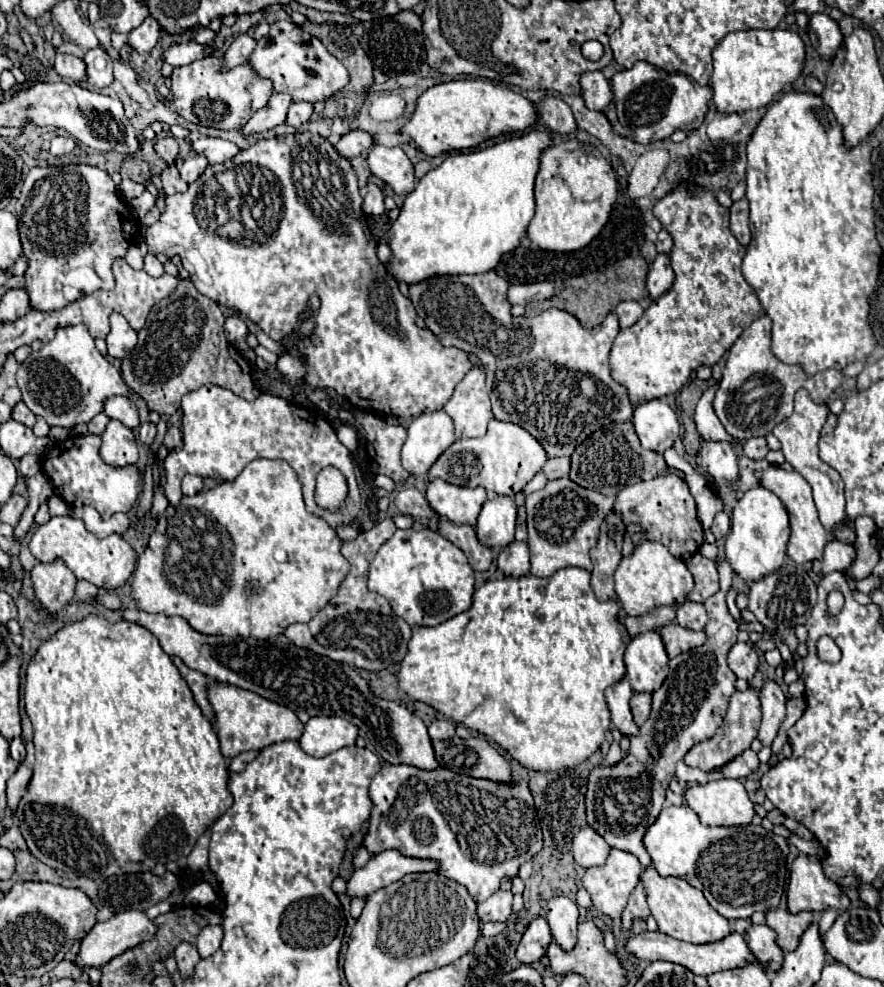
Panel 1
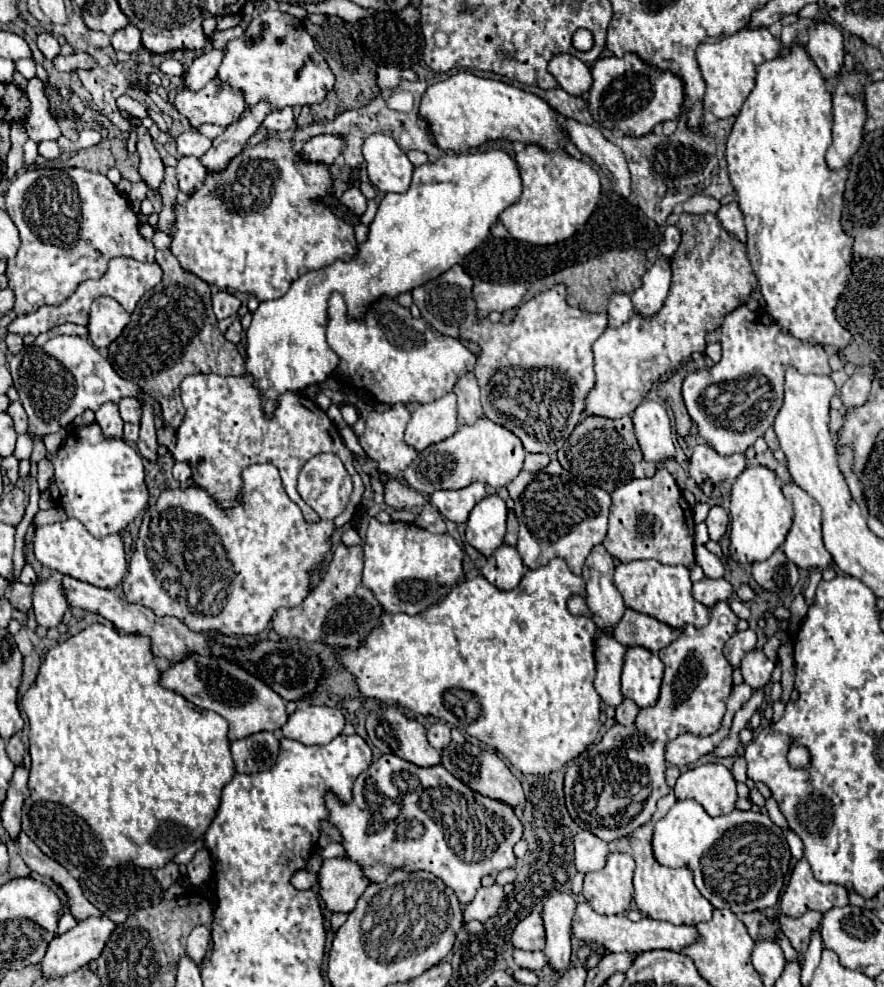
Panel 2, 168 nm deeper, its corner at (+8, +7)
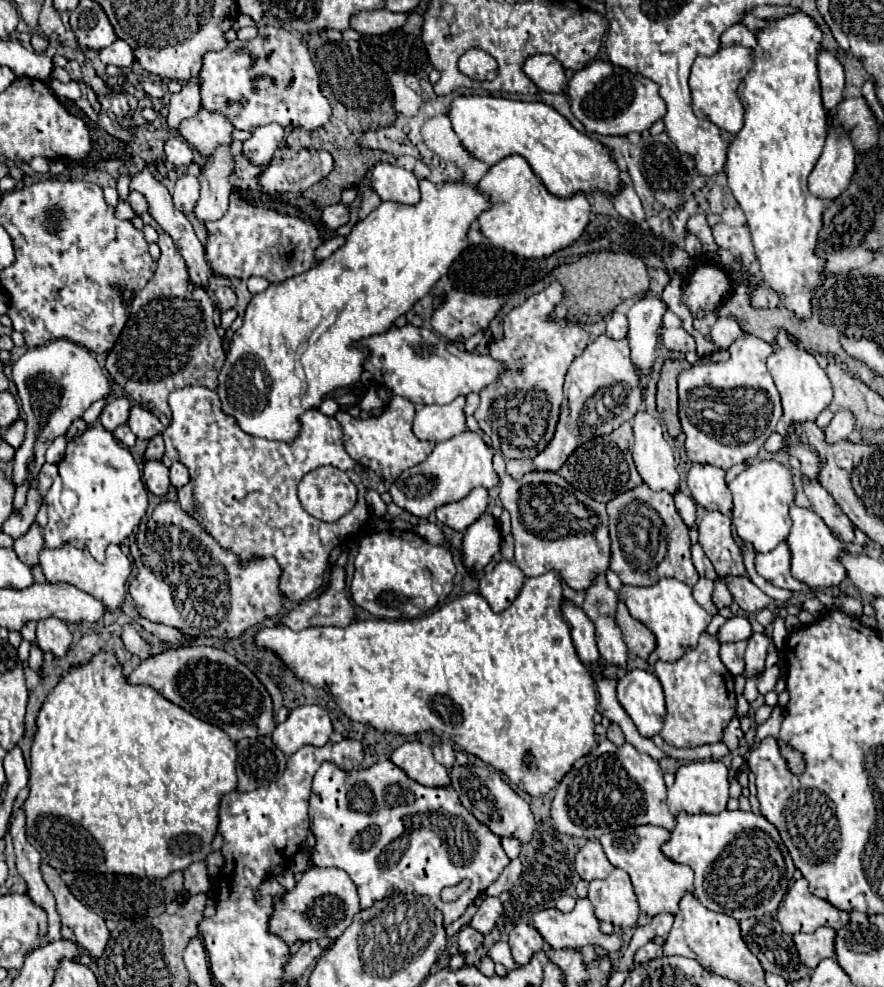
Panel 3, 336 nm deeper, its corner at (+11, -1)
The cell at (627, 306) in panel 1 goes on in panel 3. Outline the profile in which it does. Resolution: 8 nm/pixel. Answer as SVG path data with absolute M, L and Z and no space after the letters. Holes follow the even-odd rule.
M614 312L610 318L608 318L608 326L606 326L606 334L614 340L622 340L626 338L628 334L628 320L624 314L620 312Z

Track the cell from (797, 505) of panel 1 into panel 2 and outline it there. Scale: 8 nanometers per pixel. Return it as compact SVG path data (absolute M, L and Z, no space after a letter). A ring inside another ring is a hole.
M785 482L783 484L783 494L785 498L793 504L793 510L795 510L795 518L793 518L793 526L787 534L787 540L783 542L783 552L785 556L801 566L801 568L827 568L831 564L831 554L827 552L823 540L821 540L821 508L817 504L815 498L811 498L803 488L799 488L795 482Z

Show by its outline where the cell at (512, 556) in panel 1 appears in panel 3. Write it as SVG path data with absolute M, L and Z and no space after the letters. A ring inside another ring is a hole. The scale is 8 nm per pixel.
M500 560L492 572L488 572L480 582L480 594L486 598L494 612L508 608L518 596L524 584L522 570L508 560Z

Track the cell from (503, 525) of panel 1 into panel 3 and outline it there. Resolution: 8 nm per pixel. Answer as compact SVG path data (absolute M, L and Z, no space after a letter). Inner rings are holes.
M492 514L480 516L466 532L464 532L464 544L462 544L462 558L466 568L474 568L472 572L478 572L484 568L492 556L500 550L500 530Z

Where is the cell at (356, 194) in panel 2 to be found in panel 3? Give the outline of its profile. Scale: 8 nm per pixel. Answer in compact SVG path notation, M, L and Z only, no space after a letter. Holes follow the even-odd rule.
M334 204L334 206L326 206L322 210L322 224L328 230L336 230L338 226L348 222L348 208L342 204Z

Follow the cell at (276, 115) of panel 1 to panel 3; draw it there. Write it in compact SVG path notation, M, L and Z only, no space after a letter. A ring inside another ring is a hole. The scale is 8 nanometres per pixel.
M218 146L212 154L212 160L208 160L206 168L200 174L202 192L200 200L194 206L194 216L200 220L200 224L220 220L228 210L228 196L232 192L228 176L232 168L234 164L230 156L230 146Z

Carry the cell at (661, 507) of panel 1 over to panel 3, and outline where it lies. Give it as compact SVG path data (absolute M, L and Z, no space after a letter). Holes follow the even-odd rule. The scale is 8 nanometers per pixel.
M646 484L628 490L606 504L610 516L612 562L610 570L618 574L622 584L648 586L662 578L676 578L688 586L698 582L698 572L690 558L688 528L680 520L674 498L668 492L654 492Z

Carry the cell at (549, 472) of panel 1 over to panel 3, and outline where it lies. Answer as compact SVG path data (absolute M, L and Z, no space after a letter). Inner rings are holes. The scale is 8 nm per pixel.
M510 460L506 464L506 472L514 478L514 480L520 480L528 470L532 470L532 462L530 460Z

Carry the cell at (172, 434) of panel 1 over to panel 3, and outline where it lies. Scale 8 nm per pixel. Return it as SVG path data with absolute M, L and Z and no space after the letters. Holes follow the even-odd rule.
M154 436L150 442L148 442L148 448L144 452L144 460L162 460L164 456L164 442L162 442L162 436Z

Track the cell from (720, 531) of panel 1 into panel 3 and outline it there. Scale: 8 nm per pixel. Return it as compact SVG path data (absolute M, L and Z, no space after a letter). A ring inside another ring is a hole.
M706 512L698 524L700 544L706 556L712 560L718 576L744 576L744 556L734 542L732 522L722 512Z

